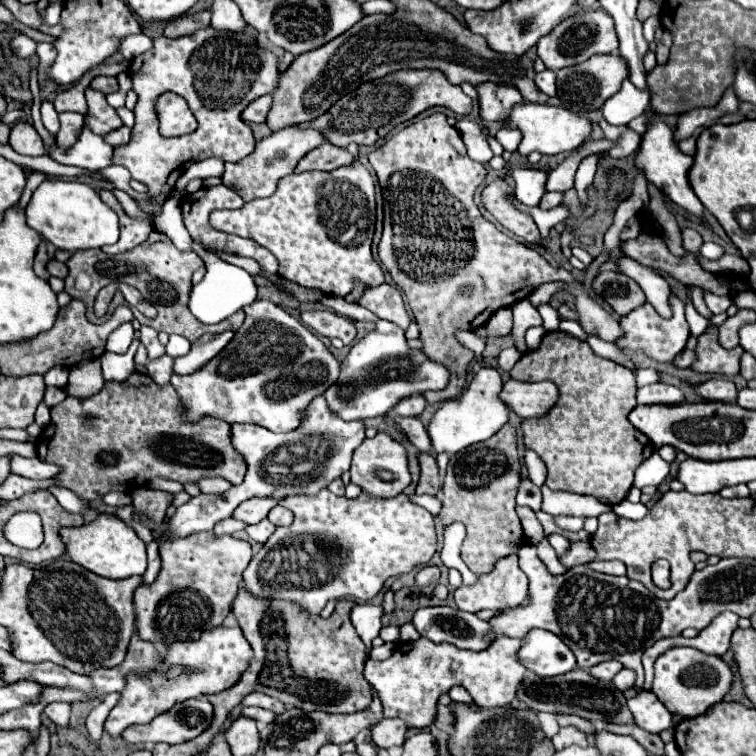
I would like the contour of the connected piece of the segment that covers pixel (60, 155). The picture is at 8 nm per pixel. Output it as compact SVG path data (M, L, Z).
M84 125L81 138L77 144L73 144L69 150L61 150L57 146L51 148L51 158L61 164L81 166L87 170L101 170L111 164L113 148L95 132L91 132L89 126Z

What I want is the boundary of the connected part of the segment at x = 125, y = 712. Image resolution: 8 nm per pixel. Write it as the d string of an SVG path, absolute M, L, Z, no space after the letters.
M219 626L219 628L203 632L199 640L169 644L167 652L163 656L165 662L167 664L183 664L195 672L181 674L179 678L163 678L161 672L151 674L151 676L129 674L127 686L121 692L121 702L109 712L109 716L105 720L105 726L103 726L105 734L109 734L111 738L117 738L127 726L147 724L157 714L169 710L177 702L183 702L187 698L197 698L201 694L215 694L215 692L221 692L229 686L233 686L239 678L239 672L247 668L247 662L251 660L251 656L253 656L253 650L251 650L249 642L245 640L239 626L235 626L235 628Z

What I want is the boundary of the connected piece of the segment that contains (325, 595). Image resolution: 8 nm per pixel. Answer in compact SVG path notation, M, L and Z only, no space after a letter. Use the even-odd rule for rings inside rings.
M325 490L317 496L289 496L279 500L279 504L289 508L295 514L295 520L287 528L277 528L275 534L265 542L263 550L253 556L243 572L243 584L251 596L261 600L289 600L309 614L319 614L329 600L339 600L343 596L353 596L367 602L383 588L387 578L395 578L411 572L415 566L427 564L437 550L431 512L409 502L405 494L395 496L393 500L377 500L375 496L367 496L367 492L359 494L357 498L345 498ZM281 572L283 582L277 584Z

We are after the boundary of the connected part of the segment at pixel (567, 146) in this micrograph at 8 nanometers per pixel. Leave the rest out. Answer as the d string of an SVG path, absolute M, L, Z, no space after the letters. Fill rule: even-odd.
M521 102L515 104L509 112L509 116L501 122L507 130L519 130L523 134L523 140L517 148L521 156L529 156L531 152L541 154L559 154L559 152L571 152L577 146L581 146L589 134L591 134L591 122L575 112L569 112L567 108L557 108L549 104L533 104L533 102Z

